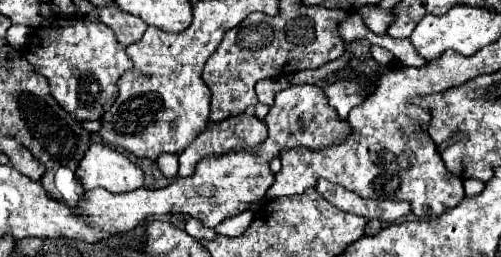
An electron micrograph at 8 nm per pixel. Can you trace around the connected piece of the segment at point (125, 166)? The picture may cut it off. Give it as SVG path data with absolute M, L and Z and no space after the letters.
M94 142L88 148L76 168L76 178L82 182L84 190L104 188L114 194L124 194L144 188L142 168L102 142Z

